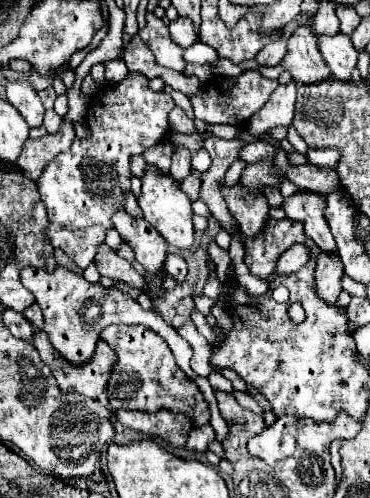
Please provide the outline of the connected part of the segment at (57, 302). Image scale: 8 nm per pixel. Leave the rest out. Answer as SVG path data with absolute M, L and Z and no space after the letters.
M25 266L21 270L21 282L23 282L23 286L27 286L33 292L37 304L43 310L43 318L45 318L43 330L47 332L51 344L57 348L57 352L63 358L67 358L73 364L83 364L93 356L95 344L99 340L99 332L103 328L107 328L109 324L143 324L143 326L155 330L159 336L163 336L163 340L173 350L179 368L189 378L193 379L202 391L209 406L211 413L210 424L215 430L216 440L221 443L227 437L228 426L221 417L214 391L208 379L196 375L194 378L191 376L191 373L194 374L194 372L190 370L189 360L191 360L193 350L191 350L189 342L185 338L181 338L177 334L177 330L173 326L169 326L163 318L159 318L153 310L141 310L141 306L129 294L121 292L117 286L105 288L101 284L89 284L83 276L71 272L71 270L63 268L63 266L55 266L55 270Z

